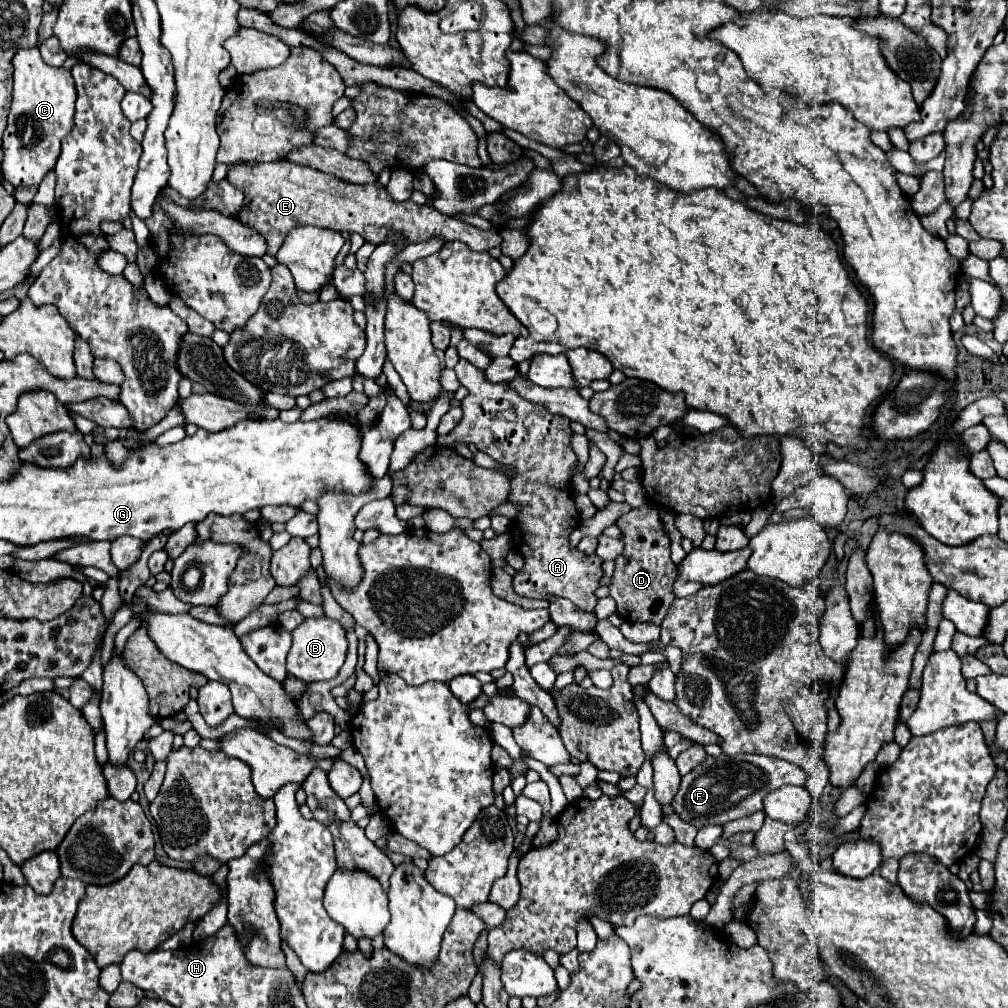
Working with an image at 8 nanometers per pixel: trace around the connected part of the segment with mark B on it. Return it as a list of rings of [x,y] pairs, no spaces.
[[[327,616],[307,618],[297,630],[293,630],[293,646],[287,656],[287,672],[303,682],[331,680],[343,666],[345,654],[347,654],[345,628],[337,620],[331,620]]]

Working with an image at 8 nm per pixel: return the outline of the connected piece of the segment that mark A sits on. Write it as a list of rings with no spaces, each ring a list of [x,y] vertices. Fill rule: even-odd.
[[[459,360],[455,366],[455,372],[459,376],[459,382],[469,390],[469,396],[461,402],[461,408],[463,408],[461,422],[455,426],[455,430],[451,434],[439,436],[437,444],[441,444],[441,446],[453,446],[455,442],[475,444],[477,450],[489,454],[495,462],[501,464],[499,472],[509,476],[511,494],[509,494],[507,502],[519,506],[519,514],[515,518],[517,526],[511,526],[511,544],[513,544],[513,550],[517,550],[525,560],[525,566],[521,568],[521,572],[517,572],[513,576],[513,590],[519,596],[527,596],[527,598],[541,598],[541,600],[567,598],[579,610],[595,612],[595,606],[597,606],[595,590],[599,588],[599,582],[603,578],[603,568],[601,568],[603,560],[599,560],[597,556],[587,556],[583,552],[579,554],[575,548],[569,546],[569,536],[581,522],[577,508],[575,508],[575,500],[573,500],[573,496],[569,496],[569,492],[571,492],[569,476],[571,476],[571,468],[577,464],[577,456],[571,448],[573,432],[569,428],[569,420],[565,416],[555,416],[555,414],[547,412],[543,406],[537,406],[537,404],[531,404],[531,402],[519,398],[519,394],[515,390],[511,390],[507,384],[487,382],[483,376],[483,370],[475,368],[467,360]],[[509,408],[515,410],[515,422],[497,418],[499,412],[505,412]]]

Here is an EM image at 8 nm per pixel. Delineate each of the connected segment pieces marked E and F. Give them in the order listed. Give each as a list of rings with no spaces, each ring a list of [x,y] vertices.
[[[241,162],[231,166],[227,174],[229,182],[245,192],[245,204],[239,214],[239,222],[255,228],[267,240],[267,252],[277,254],[285,236],[303,224],[329,228],[335,232],[357,232],[371,244],[383,244],[391,232],[401,234],[409,244],[427,242],[433,236],[443,242],[459,240],[475,252],[487,252],[493,246],[501,246],[503,238],[497,230],[479,230],[461,220],[445,216],[431,206],[419,206],[411,200],[395,202],[381,184],[347,184],[335,176],[327,176],[307,166],[281,162]]]
[[[753,754],[749,756],[749,764],[749,770],[741,770],[739,762],[735,762],[733,758],[707,756],[703,764],[699,764],[699,768],[693,768],[687,776],[681,776],[679,792],[671,802],[675,814],[697,830],[707,824],[725,824],[763,810],[763,798],[767,796],[767,792],[781,788],[783,784],[803,786],[807,780],[807,774],[799,766],[773,756]]]

